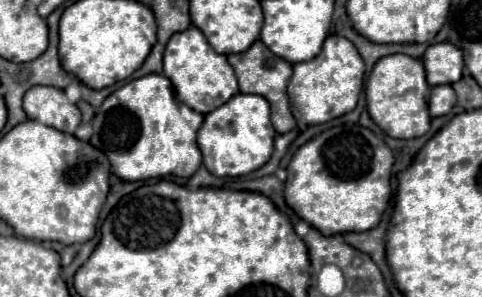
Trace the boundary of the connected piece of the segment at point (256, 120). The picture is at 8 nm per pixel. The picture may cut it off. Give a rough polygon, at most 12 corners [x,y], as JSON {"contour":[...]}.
{"contour":[[236,94],[198,130],[210,174],[244,176],[270,160],[270,106]]}

